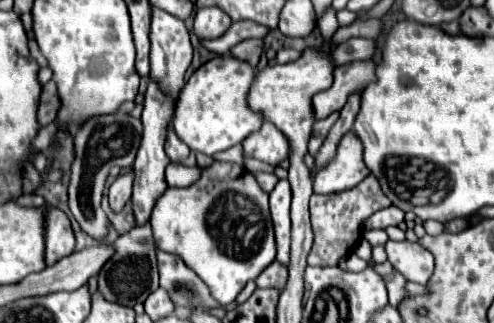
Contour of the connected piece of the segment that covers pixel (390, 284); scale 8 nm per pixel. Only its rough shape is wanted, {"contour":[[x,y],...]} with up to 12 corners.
{"contour":[[394,271],[384,277],[388,287],[390,305],[398,307],[402,297],[408,293],[404,291],[406,279]]}

